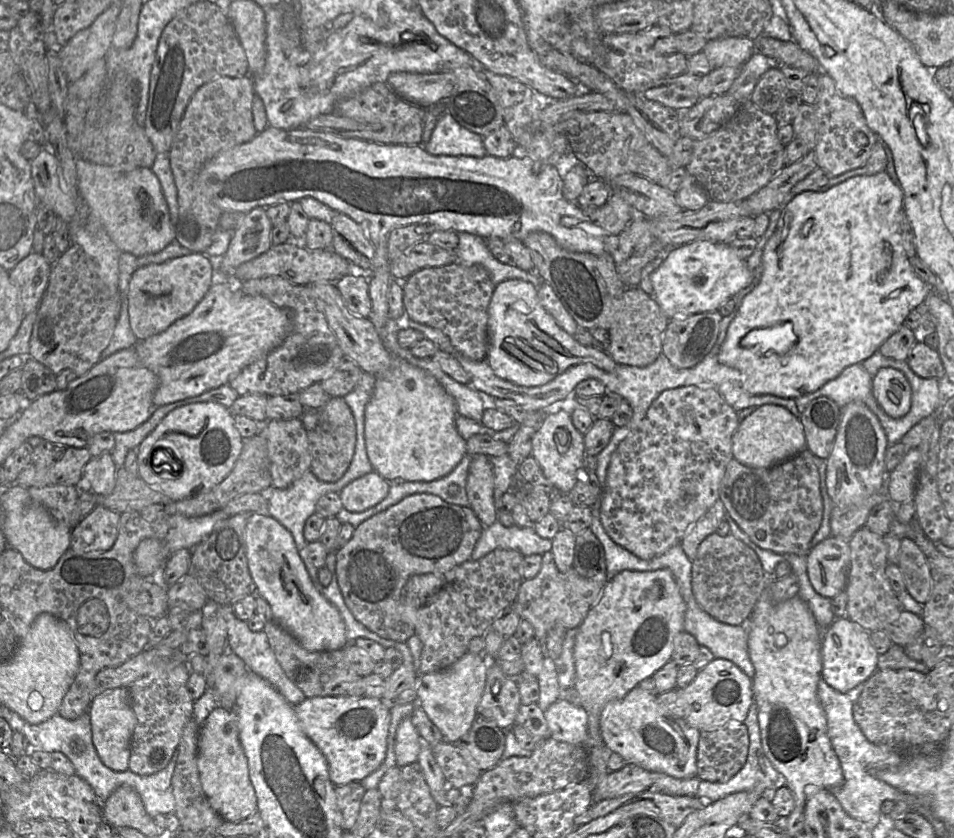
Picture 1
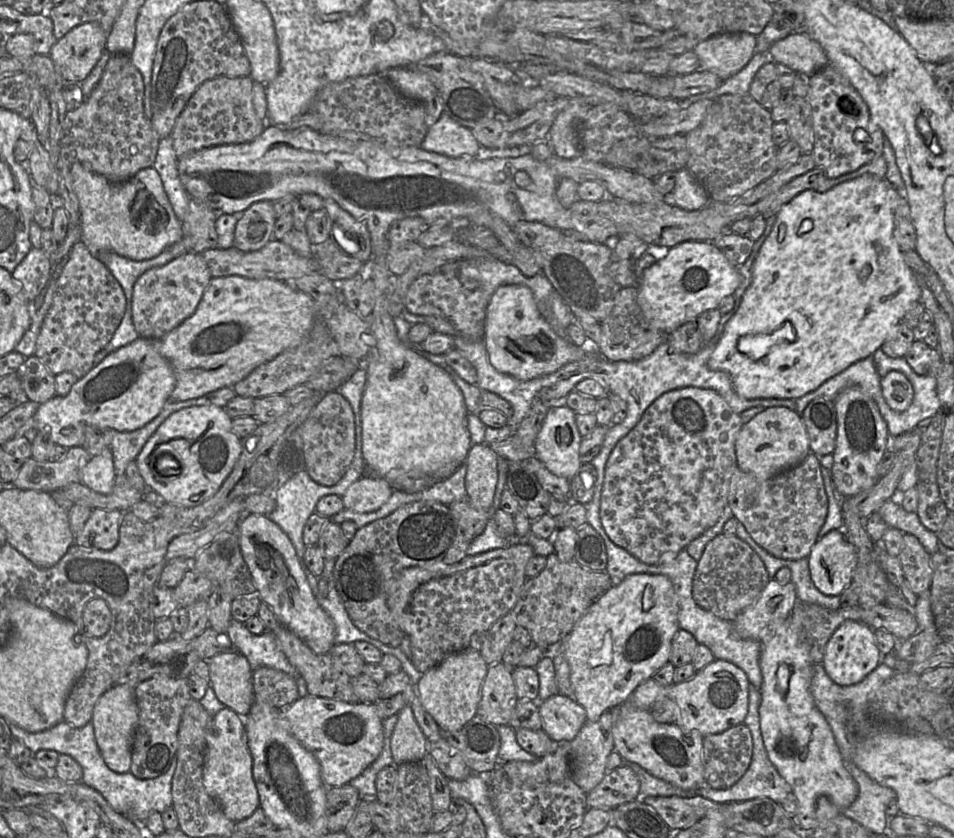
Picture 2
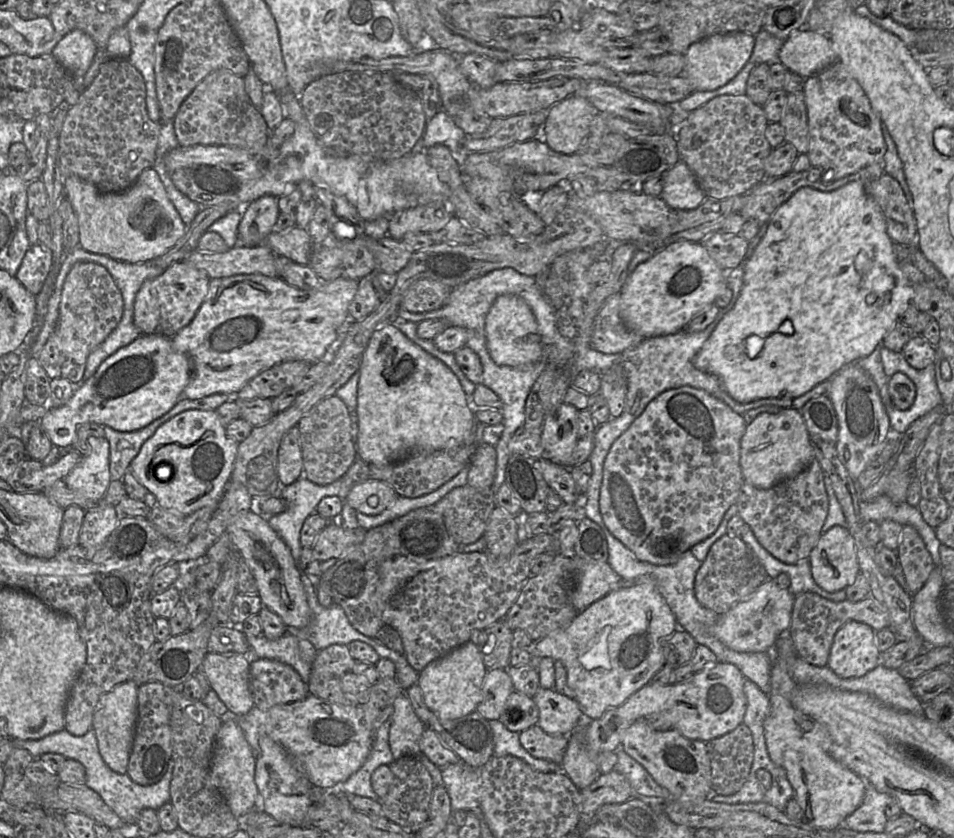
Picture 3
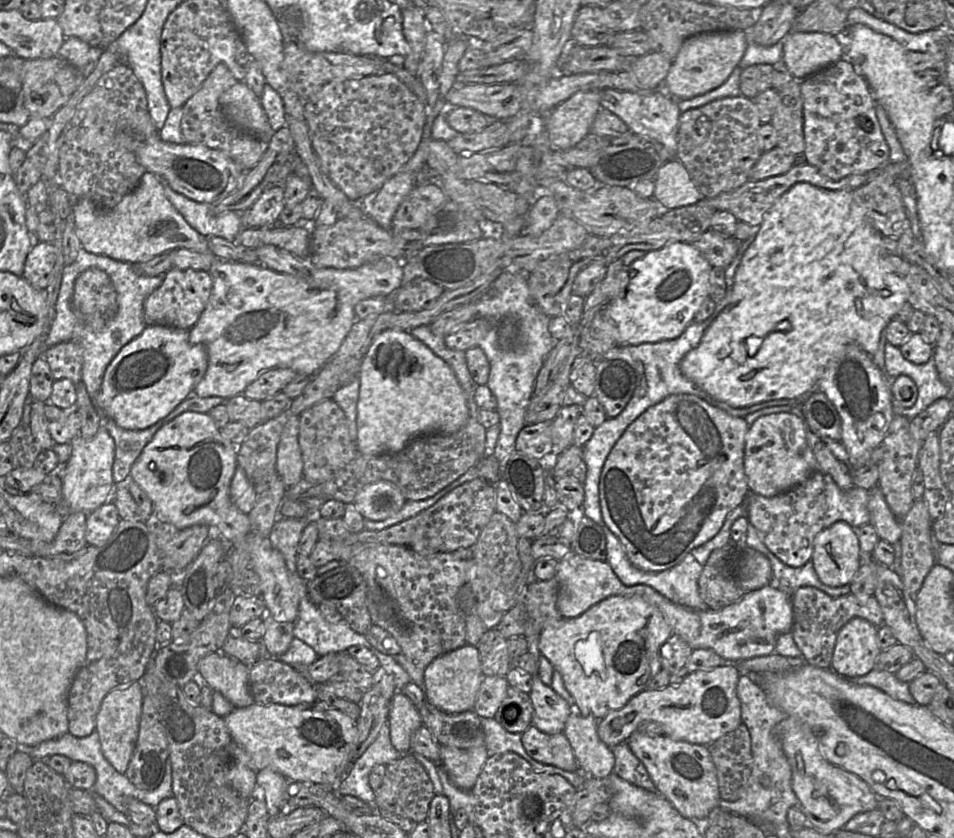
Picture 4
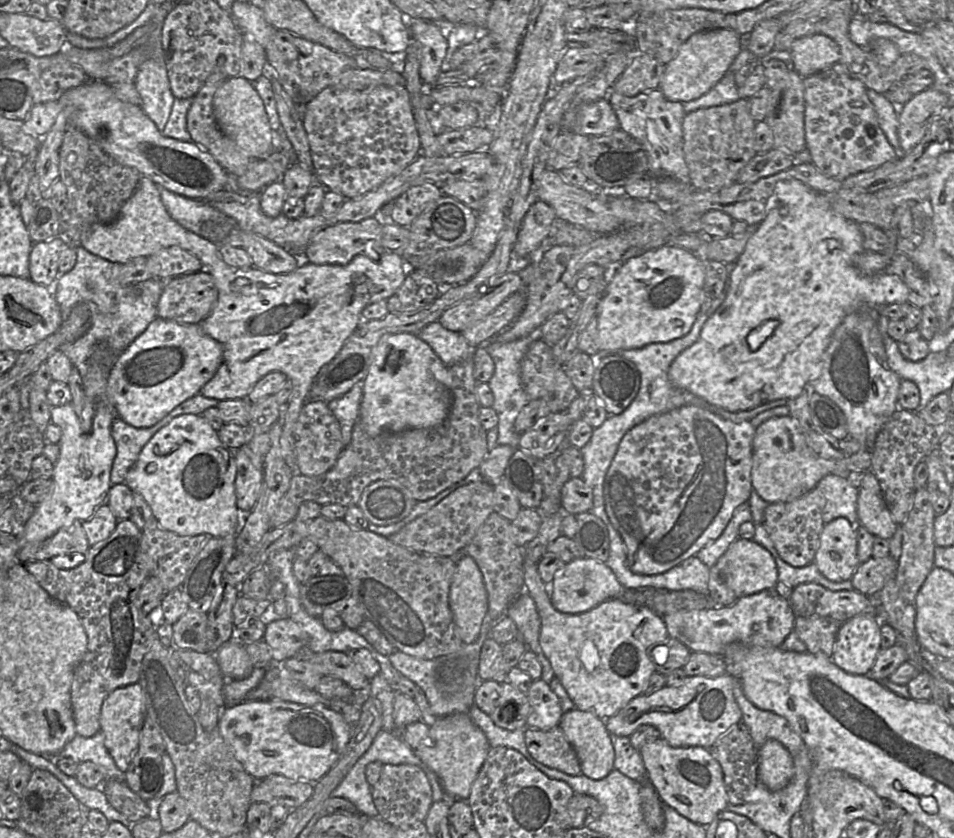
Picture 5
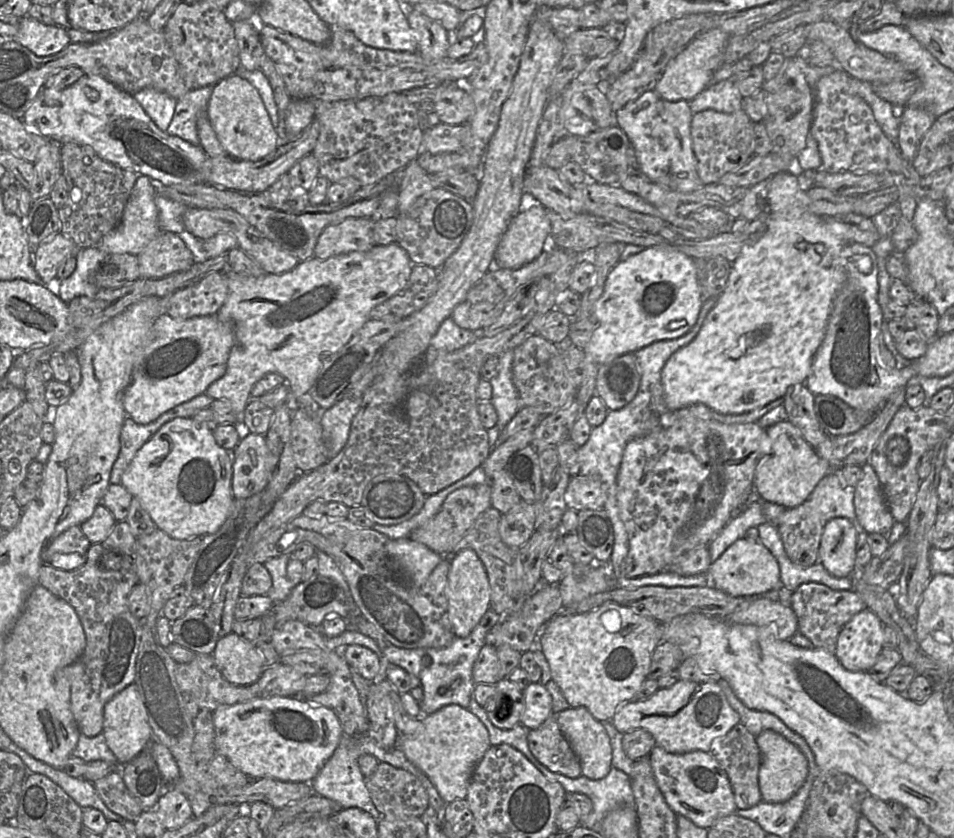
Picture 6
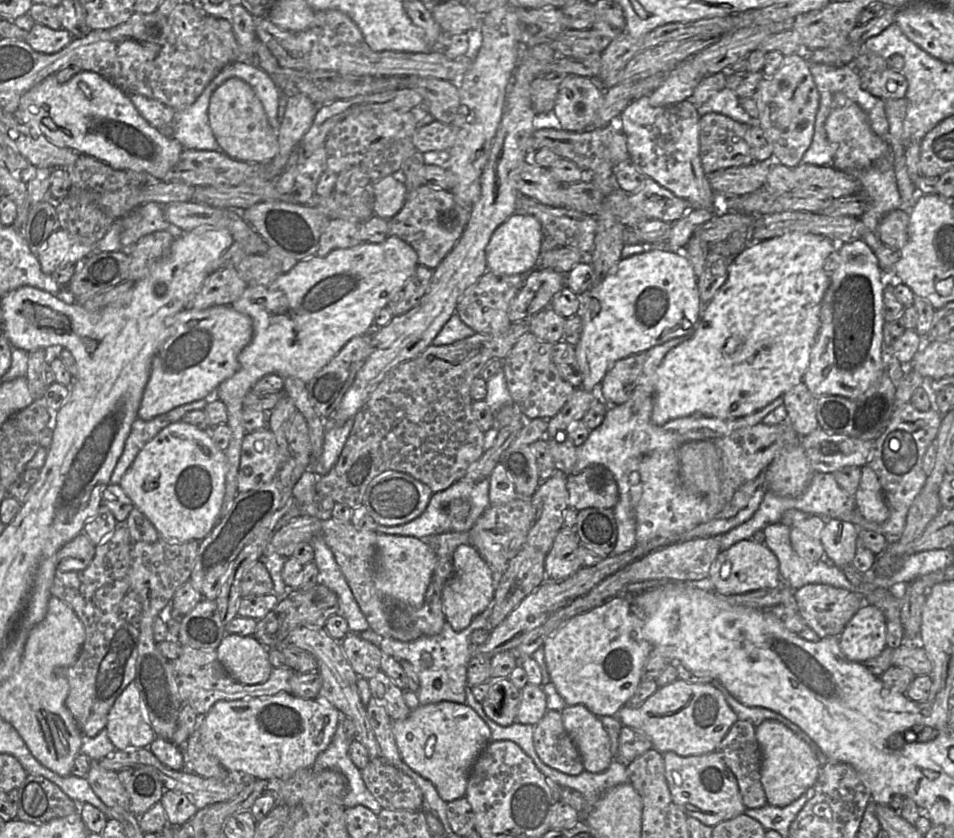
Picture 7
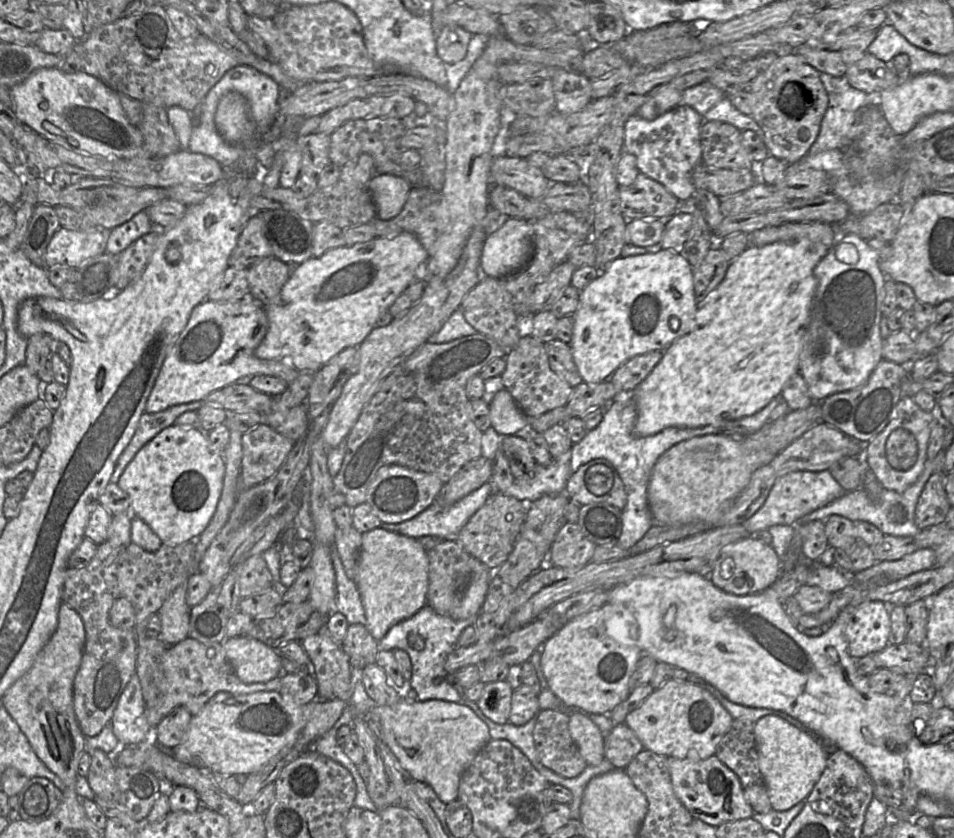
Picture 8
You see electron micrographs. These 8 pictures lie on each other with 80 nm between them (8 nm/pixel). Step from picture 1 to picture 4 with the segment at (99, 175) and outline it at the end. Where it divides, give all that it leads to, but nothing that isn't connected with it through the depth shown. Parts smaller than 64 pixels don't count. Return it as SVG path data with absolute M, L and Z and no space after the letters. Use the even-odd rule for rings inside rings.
M146 171L137 187L113 208L102 208L91 200L73 200L72 213L81 247L89 253L130 264L146 262L178 249L210 253L208 238L194 230L166 198L157 175Z

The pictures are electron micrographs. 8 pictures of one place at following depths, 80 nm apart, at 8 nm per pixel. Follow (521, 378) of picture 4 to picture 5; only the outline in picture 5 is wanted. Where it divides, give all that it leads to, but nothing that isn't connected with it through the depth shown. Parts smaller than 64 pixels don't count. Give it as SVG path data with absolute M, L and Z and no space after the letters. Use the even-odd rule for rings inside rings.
M539 328L527 336L511 342L492 339L484 345L495 365L494 373L488 381L488 386L494 397L492 408L498 416L497 445L510 445L518 448L520 434L515 431L514 422L521 409L530 401L521 382L521 362L530 344L537 339L541 339Z

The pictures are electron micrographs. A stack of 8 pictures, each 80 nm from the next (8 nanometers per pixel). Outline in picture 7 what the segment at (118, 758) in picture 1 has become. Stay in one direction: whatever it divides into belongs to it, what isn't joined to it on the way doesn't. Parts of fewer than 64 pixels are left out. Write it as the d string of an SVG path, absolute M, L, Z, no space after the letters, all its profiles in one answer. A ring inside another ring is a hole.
M134 680L111 707L106 730L117 750L145 748L157 738L147 720L144 704Z

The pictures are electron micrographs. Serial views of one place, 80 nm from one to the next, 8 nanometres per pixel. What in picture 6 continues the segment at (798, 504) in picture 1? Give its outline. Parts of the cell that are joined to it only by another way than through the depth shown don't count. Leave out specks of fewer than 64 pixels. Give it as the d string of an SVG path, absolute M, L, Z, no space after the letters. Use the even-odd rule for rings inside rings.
M806 500L793 508L783 510L776 528L789 559L808 567L818 561L818 550L825 521Z

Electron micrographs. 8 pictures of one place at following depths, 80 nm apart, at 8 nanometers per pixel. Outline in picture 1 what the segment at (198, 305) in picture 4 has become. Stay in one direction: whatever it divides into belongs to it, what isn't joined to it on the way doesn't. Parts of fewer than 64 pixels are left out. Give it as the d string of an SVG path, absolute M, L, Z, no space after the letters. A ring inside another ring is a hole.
M196 252L137 269L131 277L128 293L129 322L136 338L144 340L159 334L190 314L211 287L212 276L209 256Z

